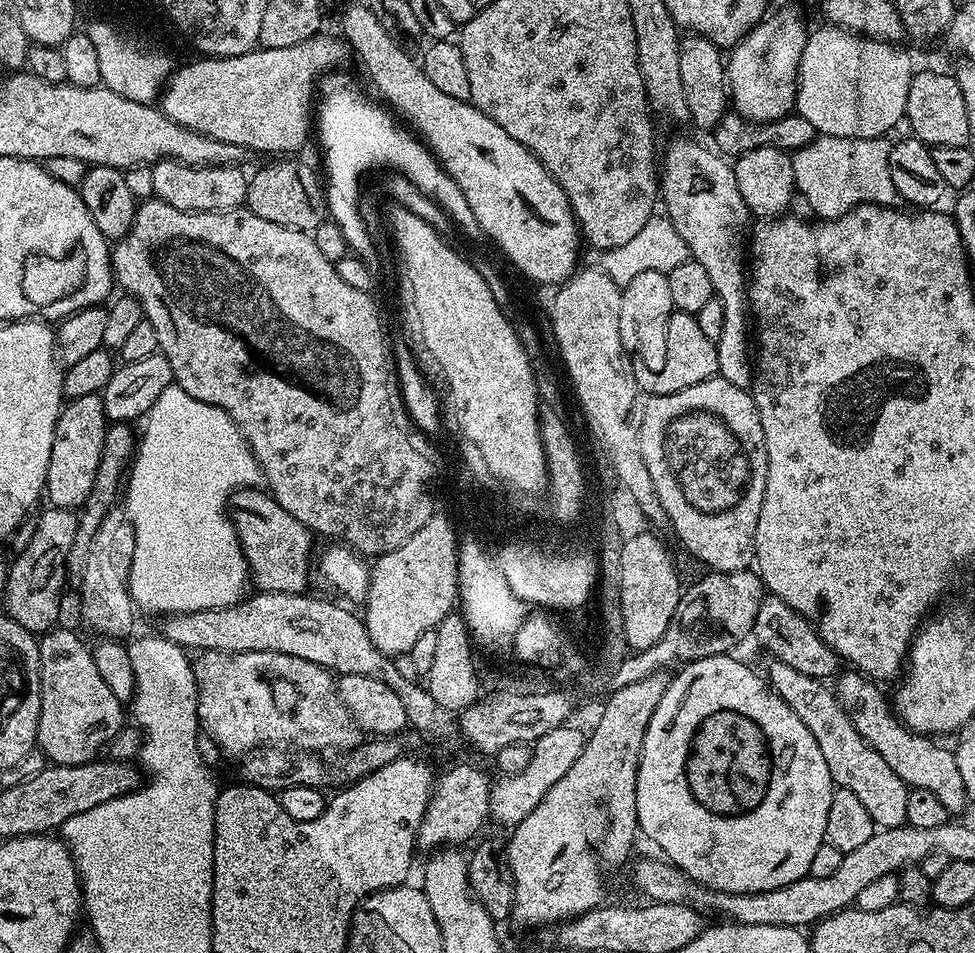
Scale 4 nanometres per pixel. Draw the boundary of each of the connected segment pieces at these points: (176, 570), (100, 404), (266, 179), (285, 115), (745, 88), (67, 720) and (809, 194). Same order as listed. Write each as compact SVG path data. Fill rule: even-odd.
M175 386L158 394L158 402L154 402L143 424L144 436L142 432L126 480L126 515L136 535L130 581L133 601L139 607L152 607L156 614L204 611L239 603L246 596L244 587L250 584L250 569L228 507L236 489L261 483L260 464L252 447L239 426L218 406L198 402Z
M97 394L74 397L61 407L46 474L46 500L49 505L76 510L86 502L86 494L90 494L90 486L94 486L94 470L98 470L105 427L104 401Z
M292 158L281 160L284 160L281 164L268 164L251 173L246 207L248 211L258 214L258 218L266 218L266 222L278 222L278 226L311 234L329 215L325 185L310 165L295 164Z
M317 34L306 38L306 42L298 42L296 46L282 46L281 48L262 48L257 47L251 52L242 54L241 56L209 56L207 58L196 58L193 64L184 64L175 69L169 75L162 89L162 111L164 115L169 116L174 122L178 122L182 126L186 126L195 132L206 134L210 138L218 138L227 144L237 144L240 148L256 152L284 152L280 154L296 154L300 147L308 140L308 131L310 133L314 128L314 93L318 88L318 81L327 73L339 69L342 64L346 63L348 56L350 58L350 49L339 35L324 36L325 34Z
M782 8L774 12L731 49L725 63L733 109L737 115L756 123L776 121L795 109L800 63L810 35L810 27L798 9Z
M57 626L49 628L38 640L40 646L40 717L38 718L38 734L36 743L39 751L52 764L87 764L95 760L107 749L110 738L125 727L125 705L114 698L110 686L106 686L102 674L98 674L98 666L94 666L92 649L76 632Z
M817 135L806 146L791 153L792 169L796 192L804 195L804 200L817 212L820 220L836 220L860 204L883 204L892 206L898 197L894 178L890 178L890 150L892 144L883 136L874 138L838 138L837 136Z

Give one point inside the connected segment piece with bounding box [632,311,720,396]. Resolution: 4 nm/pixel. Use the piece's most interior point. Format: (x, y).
(690, 357)

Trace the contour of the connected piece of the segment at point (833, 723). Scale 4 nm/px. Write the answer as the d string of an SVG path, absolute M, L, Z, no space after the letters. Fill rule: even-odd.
M769 659L767 663L767 683L773 692L777 692L788 703L790 710L794 710L794 714L806 722L810 734L814 734L814 742L818 742L818 750L822 750L822 759L830 770L833 785L851 790L862 801L862 806L866 806L877 829L903 828L906 823L906 798L910 789L902 782L902 778L898 778L898 774L894 774L894 770L890 770L882 754L878 754L878 750L874 750L874 746L870 746L870 742L866 742L866 738L854 730L835 691L825 681L810 678L810 674L802 674L794 670L794 666L786 666L786 662Z

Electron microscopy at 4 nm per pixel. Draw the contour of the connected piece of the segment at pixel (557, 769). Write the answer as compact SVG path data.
M572 727L555 728L550 730L550 734L538 738L530 748L531 762L521 772L501 775L501 780L491 785L488 794L488 811L491 819L496 819L500 824L515 826L522 822L522 818L526 818L526 814L530 814L530 810L538 806L538 802L542 802L550 786L554 786L570 770L570 766L573 766L583 752L585 733L580 733Z

